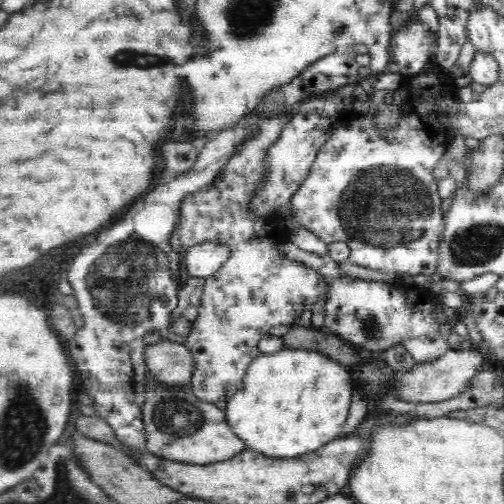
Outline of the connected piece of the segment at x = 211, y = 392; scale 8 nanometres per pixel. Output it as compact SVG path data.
M262 114L260 122L252 128L254 134L250 141L242 145L242 154L230 162L230 170L226 170L226 178L214 186L214 190L206 190L206 194L198 194L198 198L190 198L186 202L186 210L182 210L182 226L174 231L174 250L187 250L191 246L203 242L219 242L227 246L230 251L228 260L210 277L205 278L204 290L197 306L198 316L192 321L191 331L185 336L185 341L191 358L194 360L194 372L192 372L192 395L198 401L214 405L216 400L227 400L237 393L236 386L245 377L248 365L261 354L258 342L268 330L280 324L296 325L298 319L306 310L322 298L327 288L325 278L310 266L288 258L288 255L278 249L288 242L289 233L283 228L284 216L273 213L262 217L262 222L250 222L246 218L246 186L254 182L254 170L258 170L258 162L262 162L262 154L267 154L270 146L278 140L278 136L284 126L288 124L289 118L285 114L270 116Z

